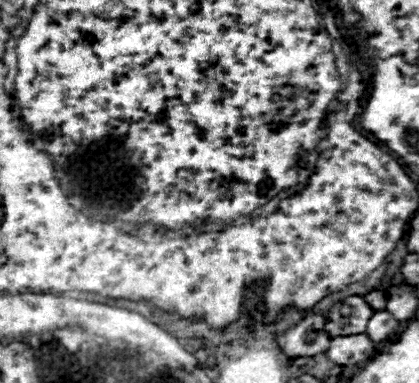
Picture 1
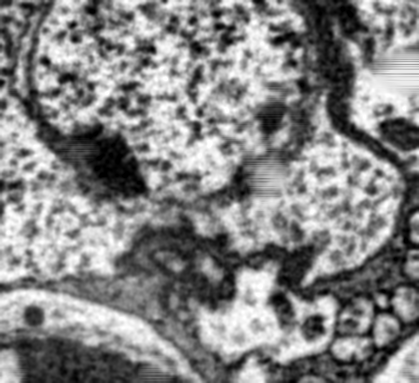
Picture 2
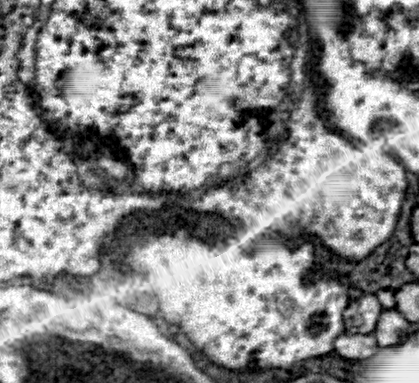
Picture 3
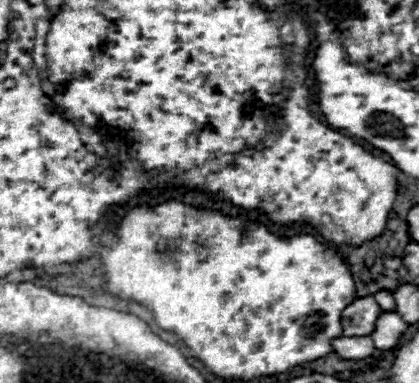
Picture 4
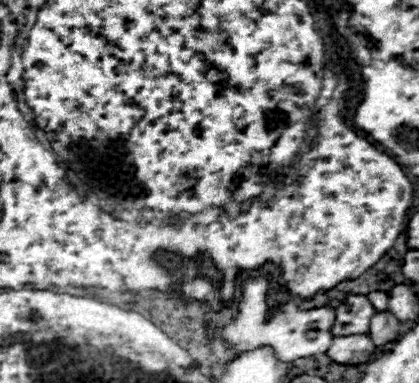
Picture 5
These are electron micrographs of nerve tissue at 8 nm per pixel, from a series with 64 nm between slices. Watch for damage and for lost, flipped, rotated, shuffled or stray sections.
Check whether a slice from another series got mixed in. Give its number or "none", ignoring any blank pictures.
none

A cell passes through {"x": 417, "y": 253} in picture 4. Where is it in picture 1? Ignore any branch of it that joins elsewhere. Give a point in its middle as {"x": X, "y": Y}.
{"x": 418, "y": 269}

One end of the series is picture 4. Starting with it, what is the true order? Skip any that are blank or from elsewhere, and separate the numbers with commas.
4, 3, 2, 5, 1

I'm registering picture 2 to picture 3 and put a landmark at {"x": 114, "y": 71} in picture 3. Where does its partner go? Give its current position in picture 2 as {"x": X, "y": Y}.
{"x": 118, "y": 69}

